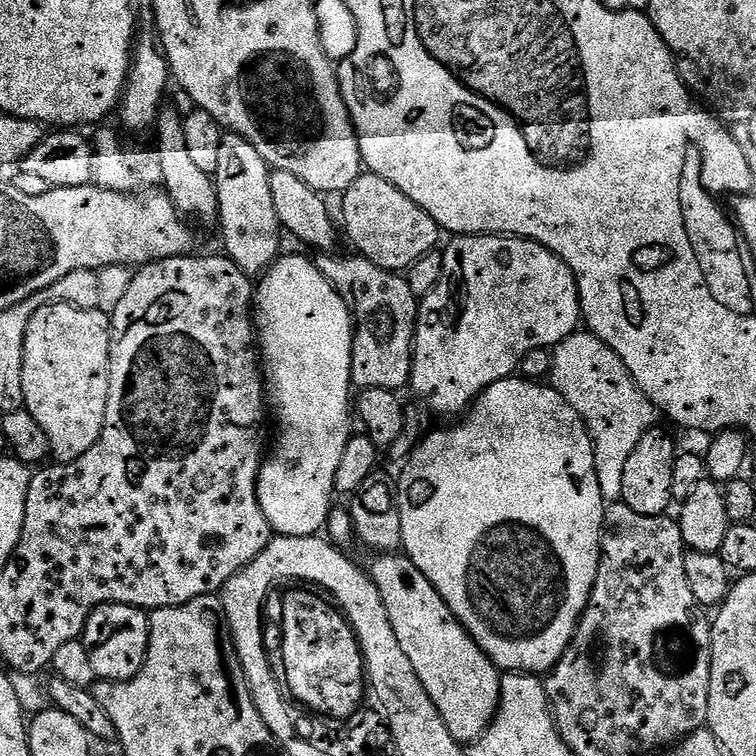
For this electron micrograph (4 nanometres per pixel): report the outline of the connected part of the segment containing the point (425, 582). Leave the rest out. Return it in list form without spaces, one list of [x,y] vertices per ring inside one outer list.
[[[380,554],[370,567],[370,575],[374,586],[378,586],[378,594],[382,594],[382,606],[386,606],[386,614],[390,614],[390,626],[394,626],[394,634],[410,658],[410,666],[414,666],[414,674],[418,674],[418,682],[430,694],[430,702],[438,710],[442,722],[446,722],[446,730],[452,737],[468,746],[492,725],[496,717],[496,707],[500,705],[501,669],[482,651],[478,642],[472,640],[470,633],[458,622],[458,618],[446,606],[446,602],[434,590],[432,583],[414,566],[409,556],[403,554]]]

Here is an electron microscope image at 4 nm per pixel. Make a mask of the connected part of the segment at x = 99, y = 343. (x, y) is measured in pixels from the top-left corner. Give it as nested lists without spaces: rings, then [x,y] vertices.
[[[72,304],[42,306],[30,326],[26,326],[24,365],[22,366],[22,394],[24,408],[38,421],[38,426],[50,438],[51,459],[69,464],[90,446],[98,442],[106,422],[106,402],[110,394],[110,346],[112,345],[112,321],[109,313],[99,308],[75,308]]]

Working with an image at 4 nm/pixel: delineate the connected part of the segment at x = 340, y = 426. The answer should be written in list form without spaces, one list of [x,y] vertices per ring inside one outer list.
[[[287,254],[276,259],[272,267],[259,277],[254,288],[254,308],[266,400],[271,411],[272,408],[276,411],[276,424],[280,427],[276,449],[273,452],[271,449],[270,455],[260,465],[260,477],[256,483],[258,502],[275,535],[314,536],[327,525],[328,513],[334,507],[332,496],[336,492],[338,462],[342,462],[346,442],[352,435],[349,424],[350,401],[354,396],[352,313],[344,297],[339,296],[335,286],[322,275],[315,259]]]

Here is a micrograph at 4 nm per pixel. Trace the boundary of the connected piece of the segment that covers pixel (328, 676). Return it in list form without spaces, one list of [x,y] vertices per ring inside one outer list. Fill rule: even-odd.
[[[304,591],[308,592],[288,592],[284,596],[284,672],[282,668],[282,680],[293,701],[296,699],[298,703],[313,708],[317,713],[312,712],[317,717],[333,716],[334,721],[342,722],[343,715],[352,712],[352,708],[356,706],[360,698],[360,687],[366,684],[364,656],[360,650],[360,641],[356,639],[352,625],[348,623],[339,607],[333,606],[323,595],[317,594],[315,591]]]

